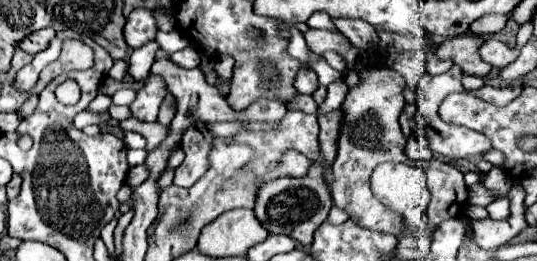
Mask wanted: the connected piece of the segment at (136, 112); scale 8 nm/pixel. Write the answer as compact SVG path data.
M150 74L145 80L145 88L137 92L135 102L131 104L133 116L143 122L157 122L160 104L167 92L163 78Z

